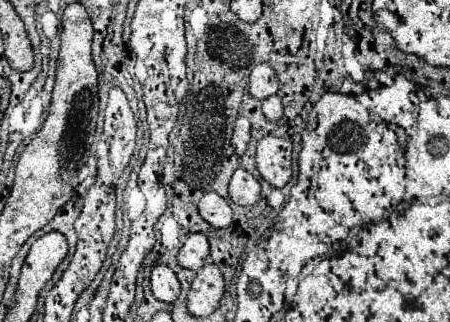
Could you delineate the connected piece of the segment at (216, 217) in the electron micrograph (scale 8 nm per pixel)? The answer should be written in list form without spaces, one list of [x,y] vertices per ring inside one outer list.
[[[206,193],[198,203],[198,211],[212,227],[226,229],[232,225],[232,209],[218,193]]]

